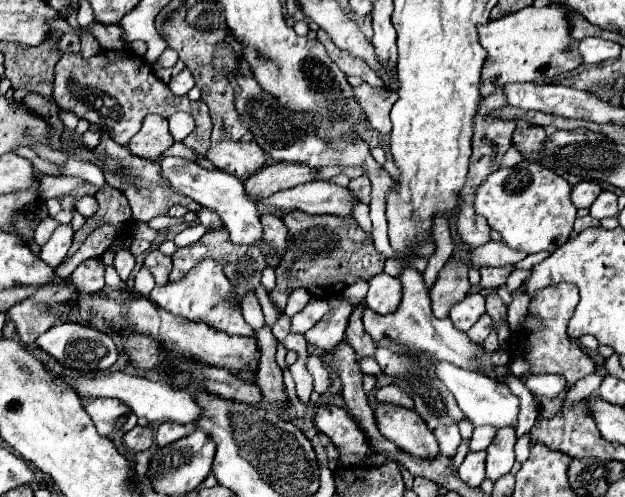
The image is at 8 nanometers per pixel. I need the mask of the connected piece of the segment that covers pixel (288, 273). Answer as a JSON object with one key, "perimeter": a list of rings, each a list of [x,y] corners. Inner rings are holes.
{"perimeter":[[[293,210],[283,216],[287,227],[287,252],[281,264],[275,268],[277,288],[275,288],[275,304],[285,308],[287,294],[295,288],[309,290],[315,298],[333,298],[343,292],[349,284],[359,278],[373,278],[383,272],[385,256],[381,256],[371,236],[367,236],[353,218],[339,216],[311,216],[299,210]]]}

